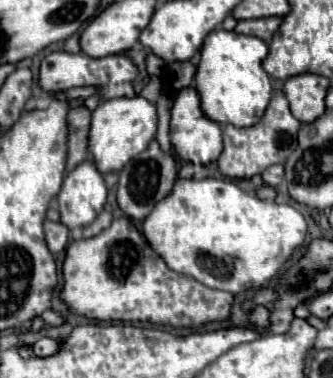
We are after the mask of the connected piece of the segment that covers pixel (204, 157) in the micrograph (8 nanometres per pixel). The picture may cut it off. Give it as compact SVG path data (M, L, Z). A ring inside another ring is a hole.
M185 87L179 91L173 107L171 107L171 119L169 119L169 135L171 135L171 145L173 151L183 159L191 163L211 163L221 155L223 141L221 141L221 127L207 119L199 107L199 95L195 89Z

